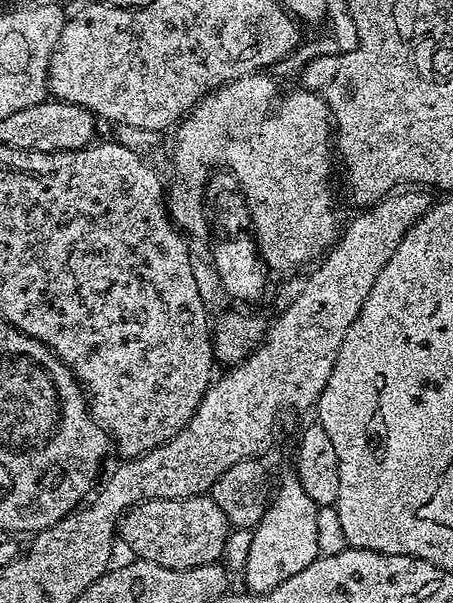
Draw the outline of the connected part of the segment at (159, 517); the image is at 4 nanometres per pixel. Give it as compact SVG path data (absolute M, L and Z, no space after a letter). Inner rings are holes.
M210 495L193 496L192 498L172 498L171 500L149 500L137 504L127 510L120 521L120 540L134 551L133 555L139 560L156 562L172 570L192 570L196 566L216 564L223 559L222 551L230 540L232 525L224 518L224 510L216 506Z

